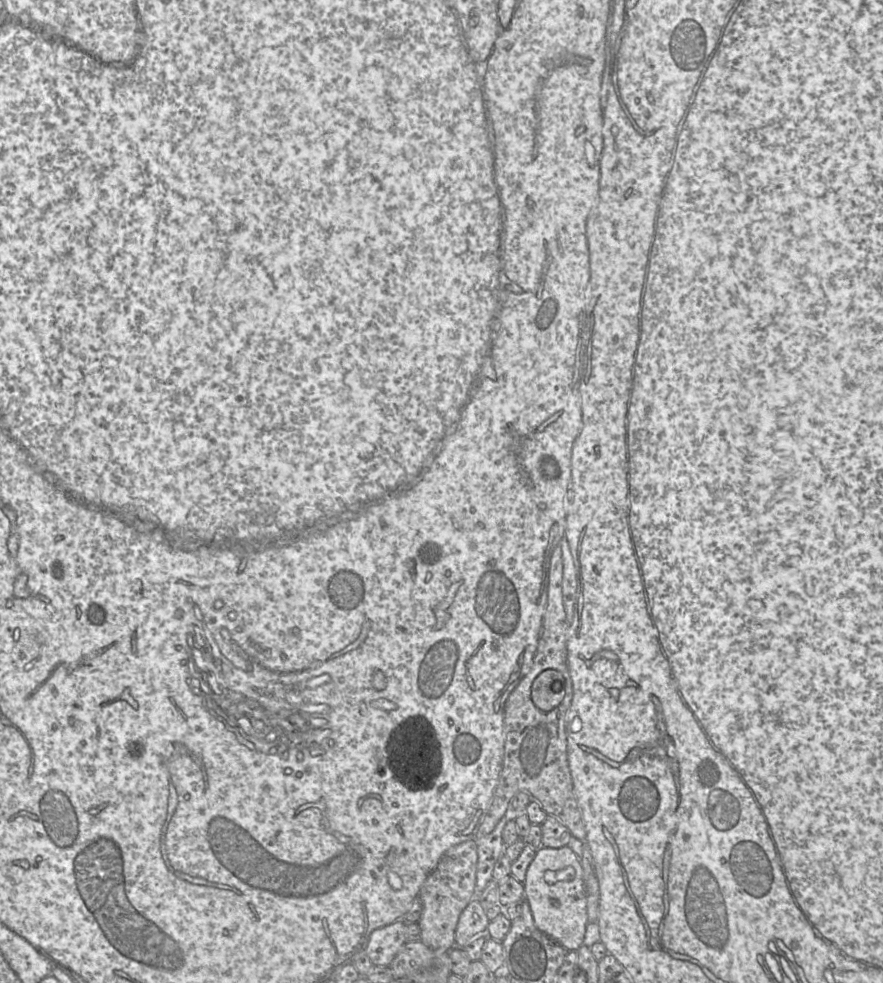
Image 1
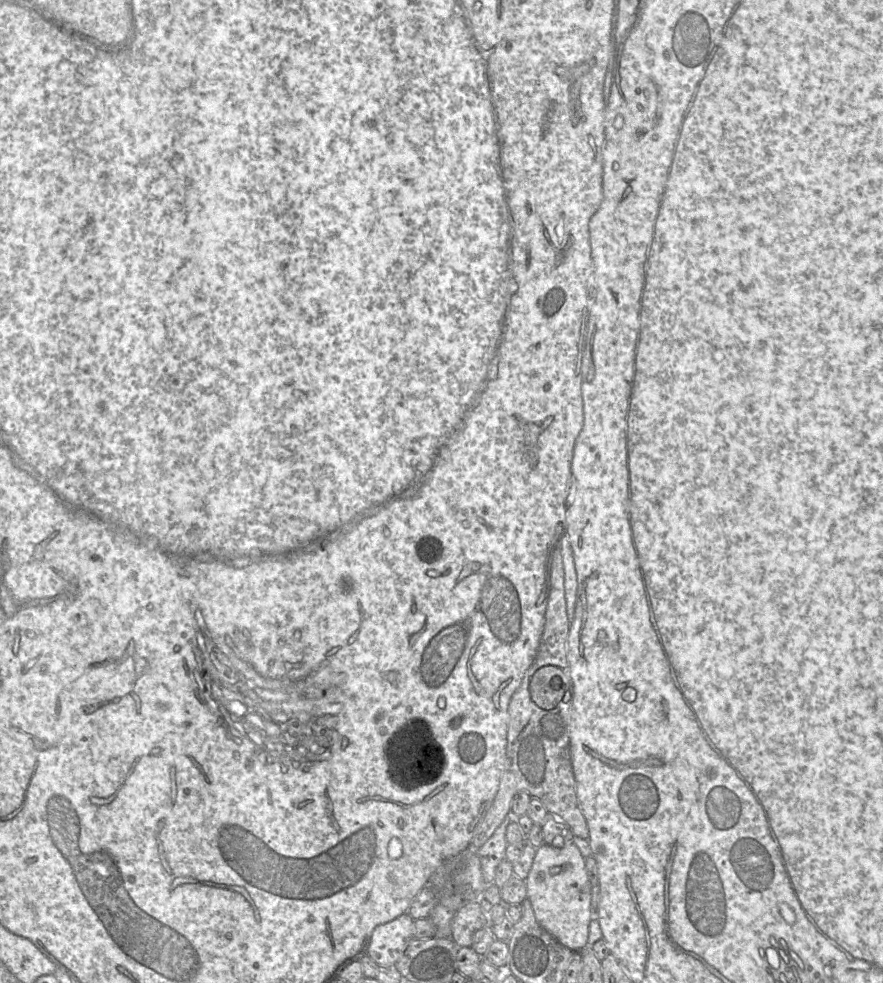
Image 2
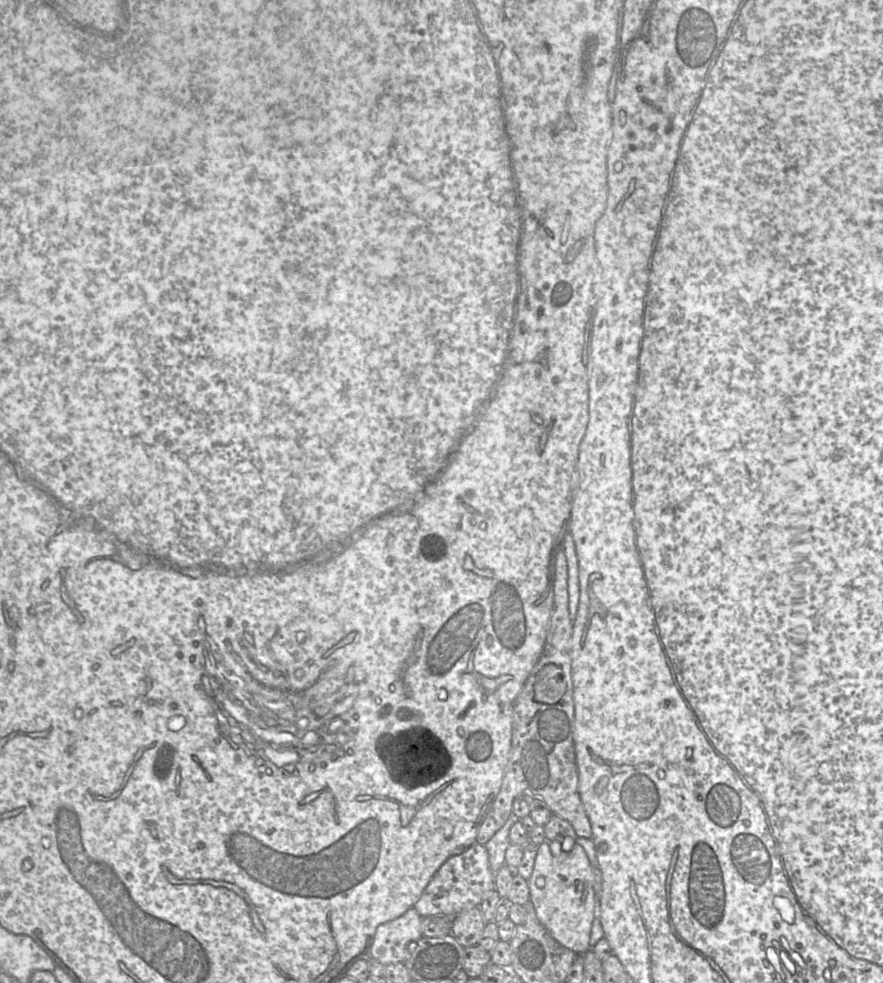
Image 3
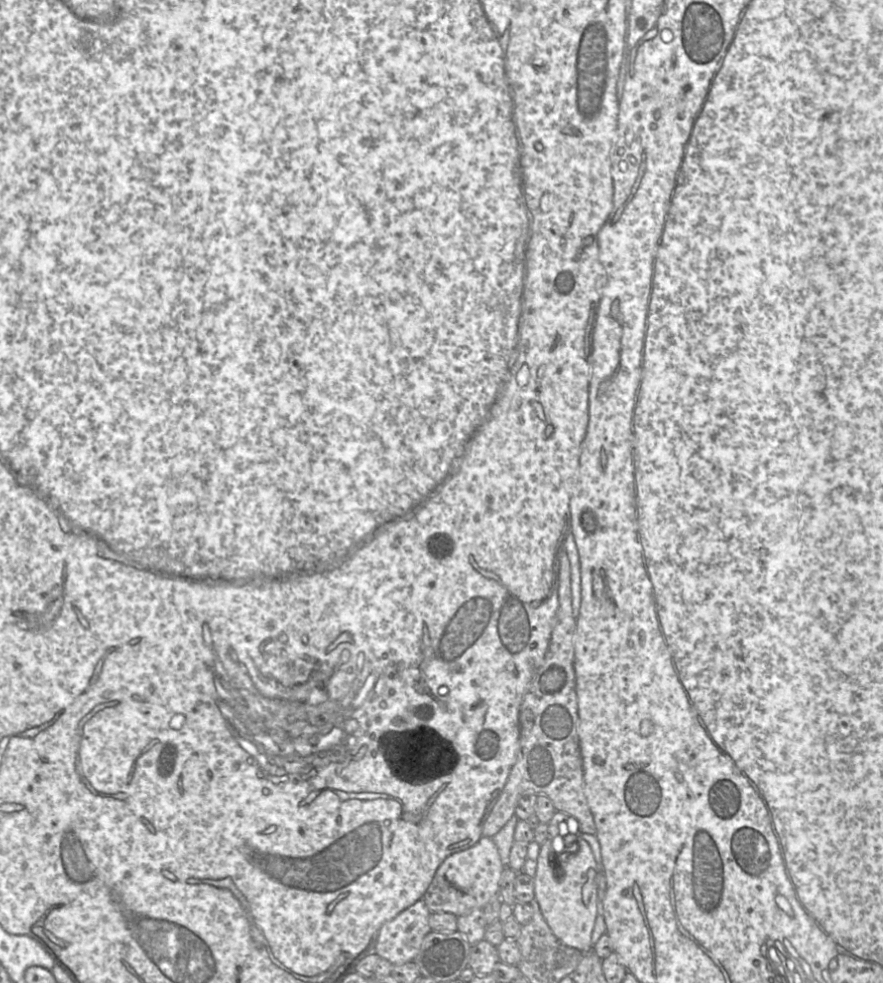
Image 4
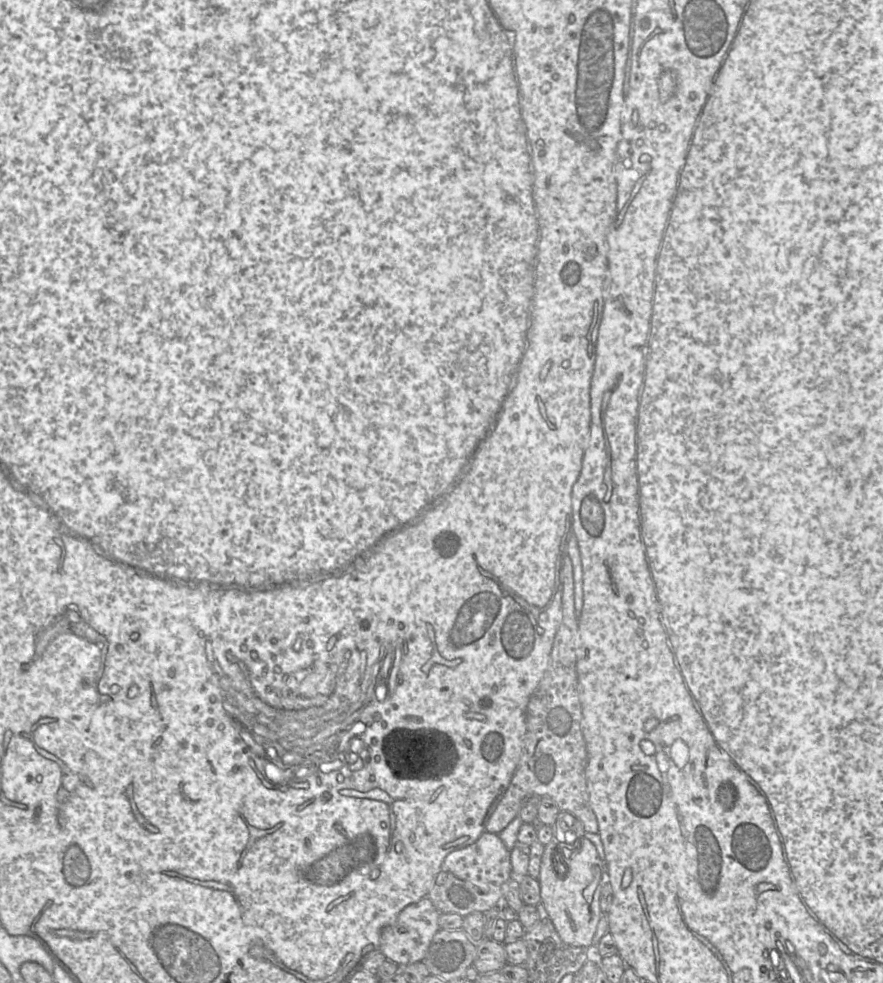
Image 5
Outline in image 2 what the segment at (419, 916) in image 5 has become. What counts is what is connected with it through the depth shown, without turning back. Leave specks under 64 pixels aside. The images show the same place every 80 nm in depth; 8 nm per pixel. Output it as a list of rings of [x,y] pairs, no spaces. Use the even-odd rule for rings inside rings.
[[[404,913],[374,928],[367,954],[379,966],[394,965],[414,938],[415,920]]]

